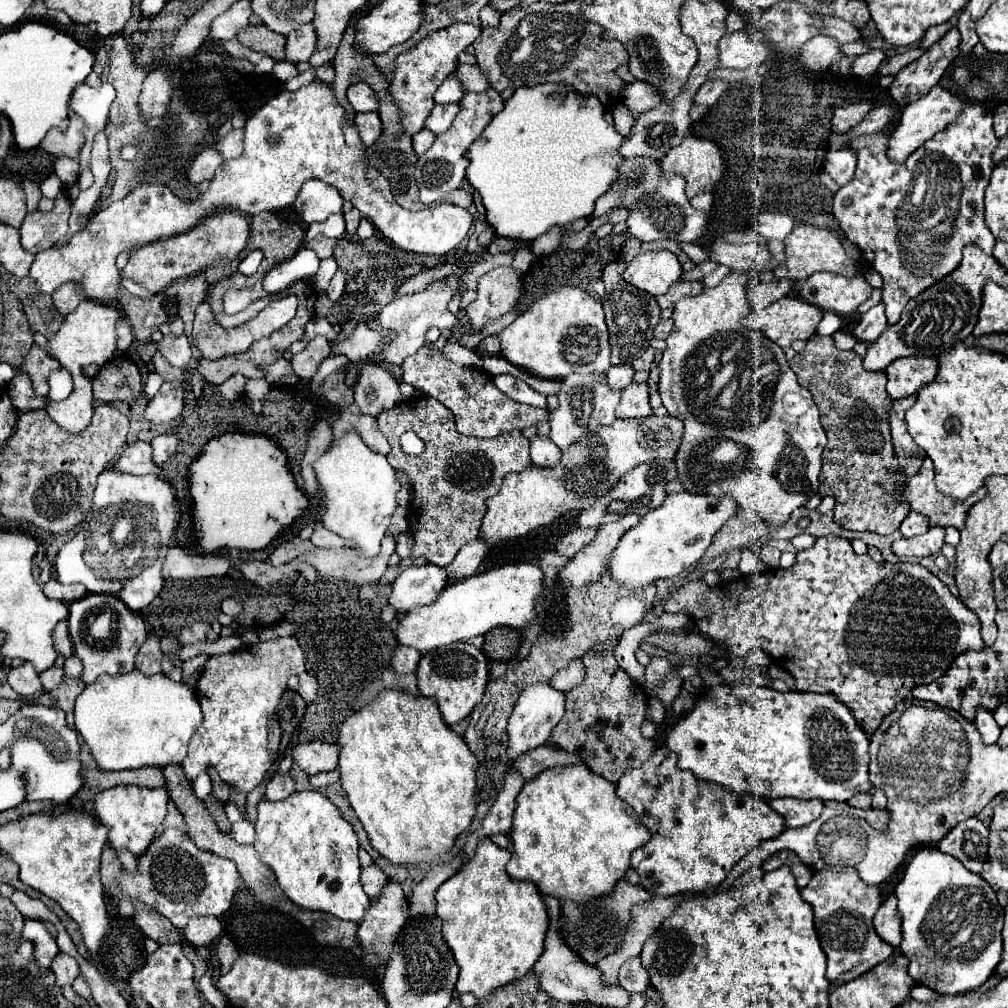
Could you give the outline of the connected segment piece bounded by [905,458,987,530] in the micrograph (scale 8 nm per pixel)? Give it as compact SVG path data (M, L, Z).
M925 458L921 470L907 482L905 500L915 512L927 516L931 526L953 526L961 530L969 508L983 500L985 494L987 490L979 488L973 496L969 496L969 500L949 500L949 496L943 496L943 492L937 490L933 480L933 464L929 458Z

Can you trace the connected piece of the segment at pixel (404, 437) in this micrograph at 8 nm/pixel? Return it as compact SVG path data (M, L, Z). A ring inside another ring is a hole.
M431 396L401 402L397 408L381 412L377 422L391 444L389 464L403 472L413 486L409 518L415 538L413 560L425 558L437 566L451 564L459 548L479 536L485 502L499 492L503 478L509 472L523 472L531 466L529 440L519 430L491 440L463 436L455 430L455 418L449 408Z

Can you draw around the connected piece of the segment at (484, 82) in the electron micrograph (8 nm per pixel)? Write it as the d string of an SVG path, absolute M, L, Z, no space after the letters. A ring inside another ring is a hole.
M459 64L459 80L465 86L465 92L485 92L489 88L489 80L479 66Z

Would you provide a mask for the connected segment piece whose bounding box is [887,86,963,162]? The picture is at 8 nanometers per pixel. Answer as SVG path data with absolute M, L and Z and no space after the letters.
M933 86L927 96L911 102L911 104L907 104L903 108L903 112L901 112L901 124L897 122L895 132L889 138L889 148L887 148L889 160L893 160L893 162L905 162L907 156L913 154L921 144L925 144L937 132L945 130L959 116L961 106L963 106L963 100L959 100L957 96L953 96L951 92L947 92L941 86Z

